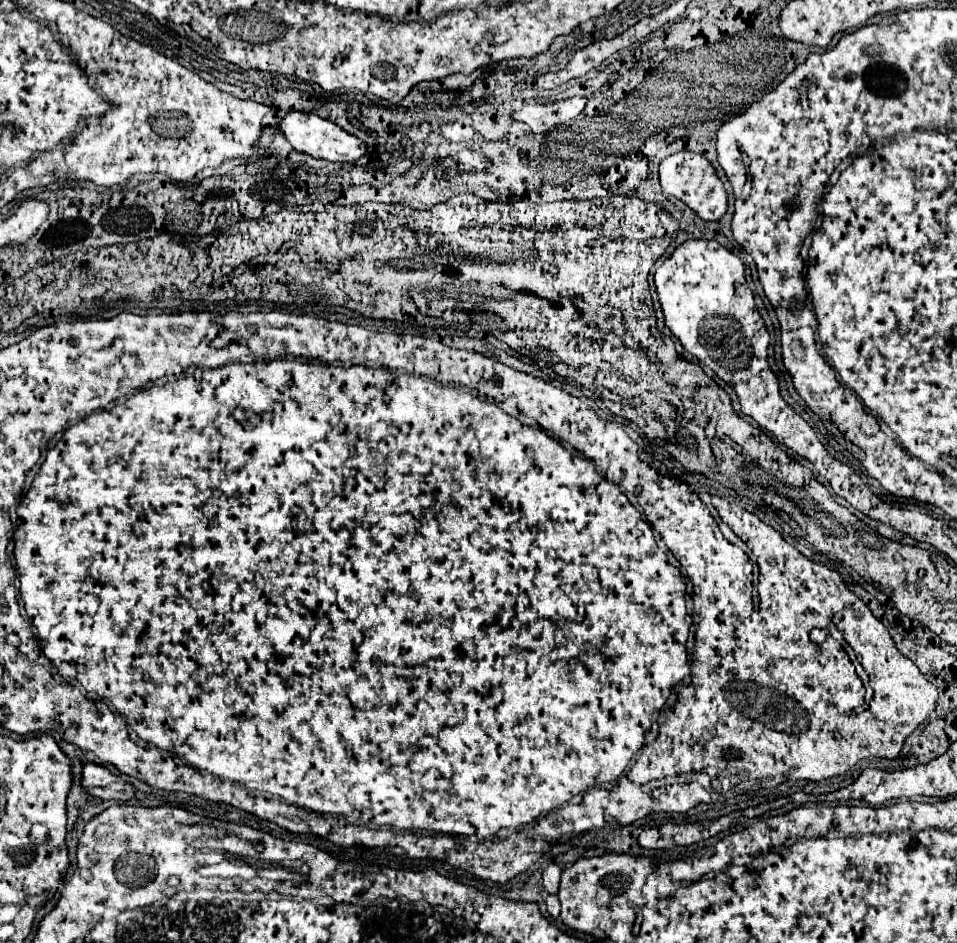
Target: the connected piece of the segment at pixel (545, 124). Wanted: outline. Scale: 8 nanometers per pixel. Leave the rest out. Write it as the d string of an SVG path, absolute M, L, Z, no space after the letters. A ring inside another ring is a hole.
M571 96L551 104L529 104L513 114L515 120L529 124L533 134L545 134L553 126L565 124L585 110L587 96Z

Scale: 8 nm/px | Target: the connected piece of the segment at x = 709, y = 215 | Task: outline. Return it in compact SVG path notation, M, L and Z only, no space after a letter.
M683 150L683 152L677 152L677 154L661 160L659 178L661 178L661 190L665 194L671 194L671 196L679 198L681 202L685 202L703 220L707 220L707 222L719 220L725 214L727 190L725 190L721 178L717 176L715 168L701 154L693 154L689 150Z

